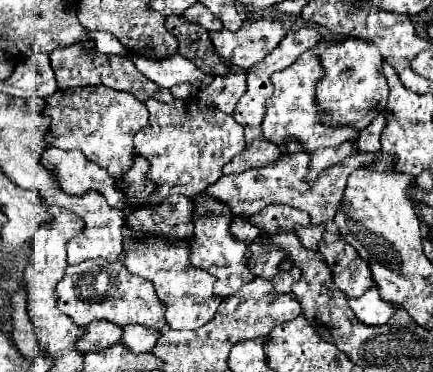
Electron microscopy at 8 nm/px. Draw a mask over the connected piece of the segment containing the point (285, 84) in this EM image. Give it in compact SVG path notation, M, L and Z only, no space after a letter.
M314 50L304 52L290 68L274 72L272 74L272 86L274 86L274 94L268 102L266 108L266 116L262 122L262 130L264 130L264 138L276 146L280 146L284 150L286 142L296 140L304 150L314 152L318 148L324 146L334 146L338 148L344 142L352 142L356 144L358 140L358 130L354 130L352 126L326 126L320 122L320 112L322 108L316 104L316 84L324 78L324 70L320 64L320 58Z

